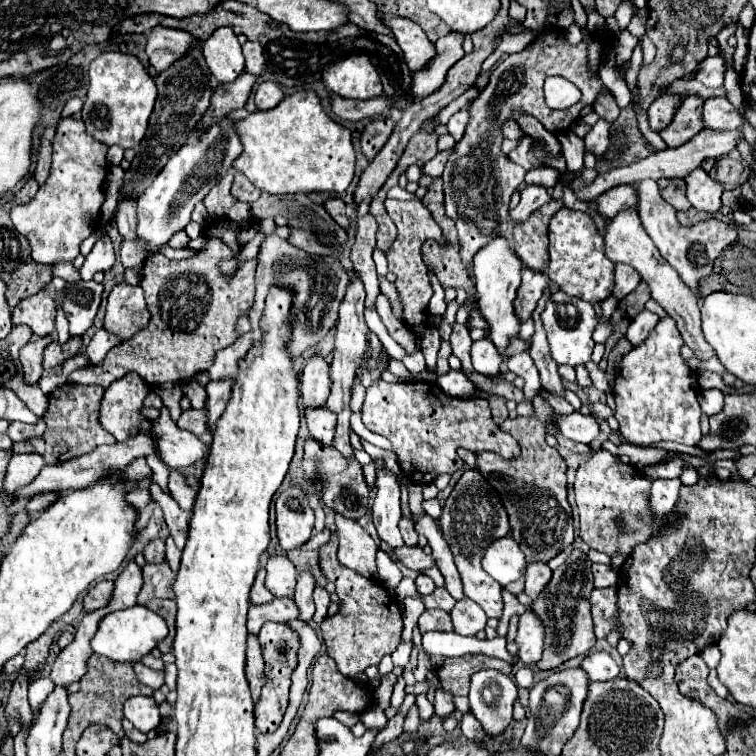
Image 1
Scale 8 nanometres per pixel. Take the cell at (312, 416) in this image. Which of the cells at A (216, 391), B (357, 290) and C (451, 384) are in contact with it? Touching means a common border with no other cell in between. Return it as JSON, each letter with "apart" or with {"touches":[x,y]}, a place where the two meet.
{"A":"apart","B":{"touches":[335,423]},"C":"apart"}

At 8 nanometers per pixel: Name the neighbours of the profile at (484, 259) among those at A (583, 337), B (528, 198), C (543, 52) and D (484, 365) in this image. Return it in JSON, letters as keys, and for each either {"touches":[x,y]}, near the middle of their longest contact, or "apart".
{"A":"apart","B":"apart","C":{"touches":[485,245]},"D":{"touches":[499,354]}}

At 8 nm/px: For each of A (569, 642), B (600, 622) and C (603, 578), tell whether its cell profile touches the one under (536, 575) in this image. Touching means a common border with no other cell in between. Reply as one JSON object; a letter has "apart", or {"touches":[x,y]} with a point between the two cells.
{"A":{"touches":[545,585]},"B":"apart","C":"apart"}

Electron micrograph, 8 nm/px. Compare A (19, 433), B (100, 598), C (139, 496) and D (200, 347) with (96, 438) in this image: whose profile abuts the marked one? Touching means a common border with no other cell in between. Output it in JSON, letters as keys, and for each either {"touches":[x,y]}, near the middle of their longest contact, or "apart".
{"A":{"touches":[35,437]},"B":"apart","C":"apart","D":{"touches":[87,384]}}

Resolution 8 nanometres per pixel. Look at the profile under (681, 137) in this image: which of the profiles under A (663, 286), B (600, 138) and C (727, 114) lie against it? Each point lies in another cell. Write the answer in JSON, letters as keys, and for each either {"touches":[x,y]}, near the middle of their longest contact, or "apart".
{"A":"apart","B":"apart","C":{"touches":[702,113]}}

